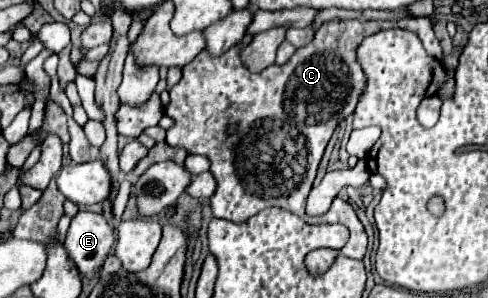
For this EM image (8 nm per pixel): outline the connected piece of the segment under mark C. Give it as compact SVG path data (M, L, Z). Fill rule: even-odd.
M402 18L396 22L330 20L316 30L310 44L298 48L282 66L272 64L260 74L248 72L240 59L241 49L252 40L252 35L246 33L241 42L222 56L200 52L184 66L182 80L170 88L166 114L174 124L166 130L166 142L184 148L188 154L204 154L210 158L210 172L218 182L218 188L210 198L216 218L240 224L260 210L276 206L298 214L310 224L340 222L348 228L349 240L342 250L320 248L306 256L306 266L314 274L324 272L338 254L356 260L362 260L366 254L368 238L364 226L348 202L338 200L338 212L306 216L306 198L334 128L354 112L358 96L362 94L362 88L366 88L366 74L358 64L356 48L366 36L388 28L412 30L422 40L424 50L432 58L442 60L442 48L434 36L430 18ZM224 120L240 120L240 130L226 136ZM298 132L306 138L308 164L298 164Z

